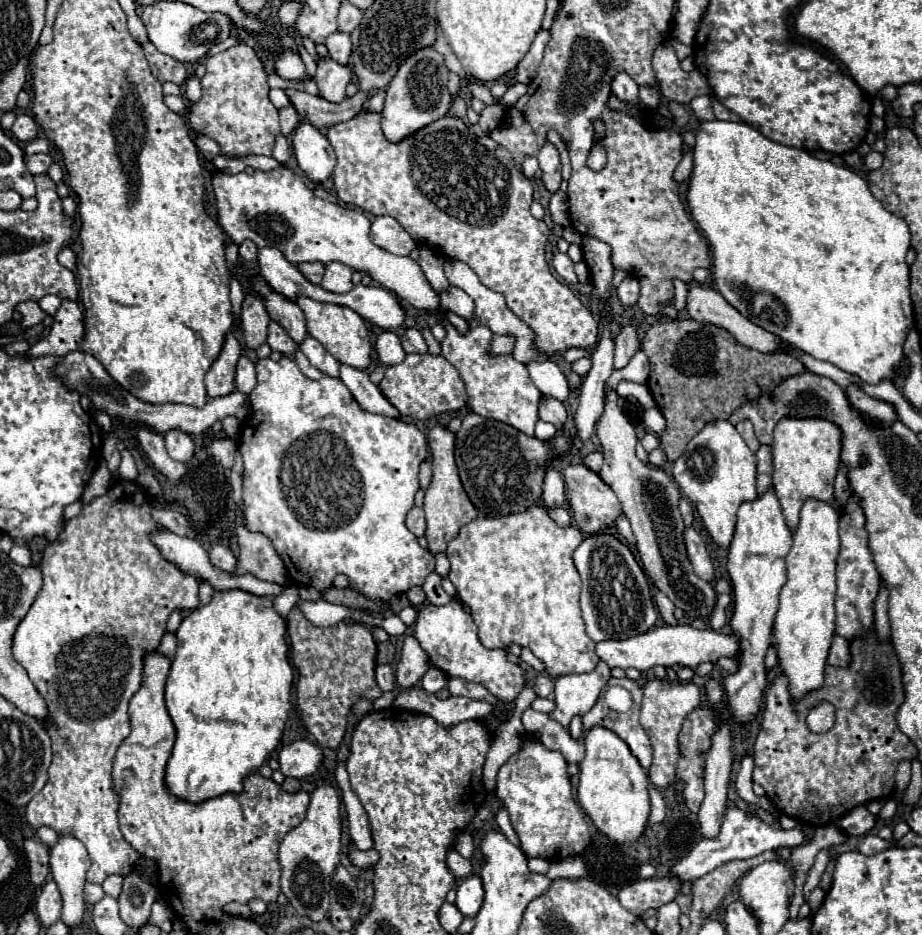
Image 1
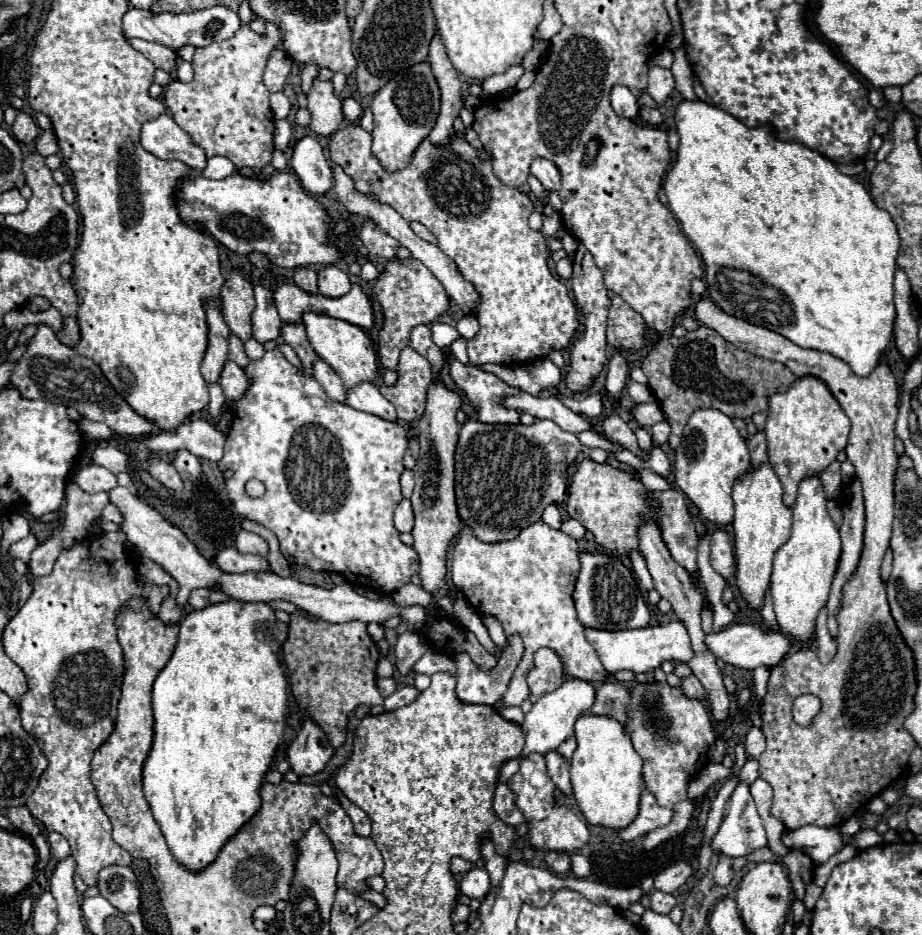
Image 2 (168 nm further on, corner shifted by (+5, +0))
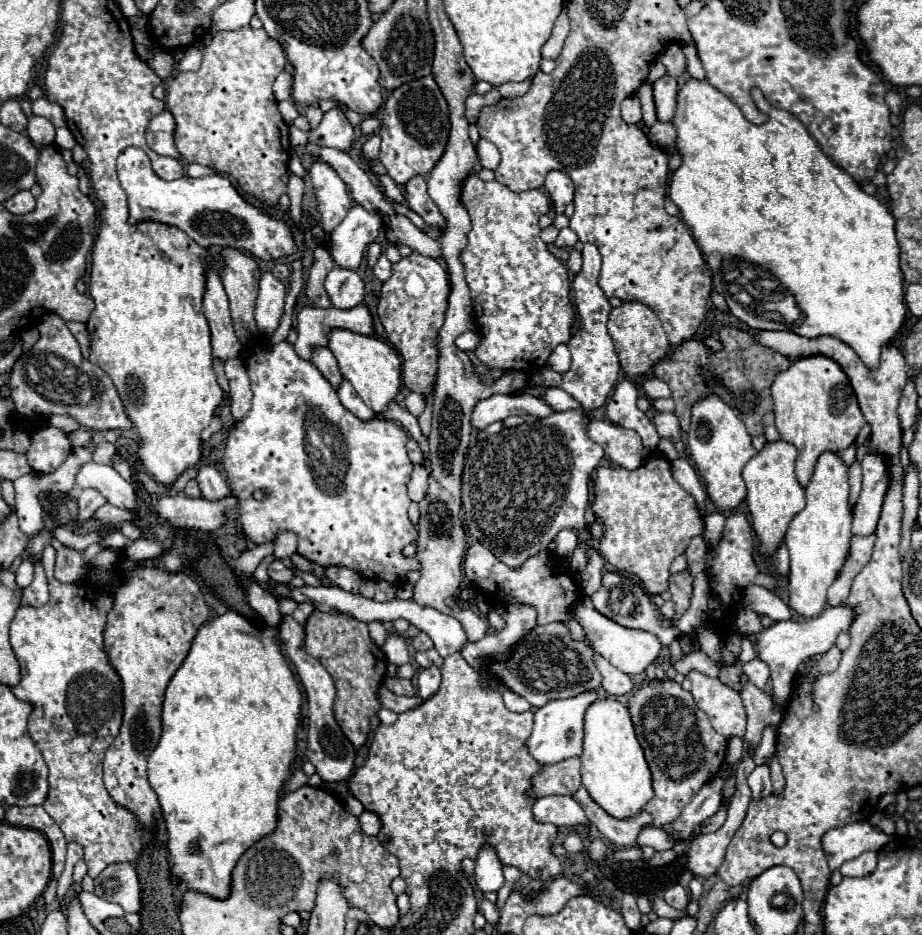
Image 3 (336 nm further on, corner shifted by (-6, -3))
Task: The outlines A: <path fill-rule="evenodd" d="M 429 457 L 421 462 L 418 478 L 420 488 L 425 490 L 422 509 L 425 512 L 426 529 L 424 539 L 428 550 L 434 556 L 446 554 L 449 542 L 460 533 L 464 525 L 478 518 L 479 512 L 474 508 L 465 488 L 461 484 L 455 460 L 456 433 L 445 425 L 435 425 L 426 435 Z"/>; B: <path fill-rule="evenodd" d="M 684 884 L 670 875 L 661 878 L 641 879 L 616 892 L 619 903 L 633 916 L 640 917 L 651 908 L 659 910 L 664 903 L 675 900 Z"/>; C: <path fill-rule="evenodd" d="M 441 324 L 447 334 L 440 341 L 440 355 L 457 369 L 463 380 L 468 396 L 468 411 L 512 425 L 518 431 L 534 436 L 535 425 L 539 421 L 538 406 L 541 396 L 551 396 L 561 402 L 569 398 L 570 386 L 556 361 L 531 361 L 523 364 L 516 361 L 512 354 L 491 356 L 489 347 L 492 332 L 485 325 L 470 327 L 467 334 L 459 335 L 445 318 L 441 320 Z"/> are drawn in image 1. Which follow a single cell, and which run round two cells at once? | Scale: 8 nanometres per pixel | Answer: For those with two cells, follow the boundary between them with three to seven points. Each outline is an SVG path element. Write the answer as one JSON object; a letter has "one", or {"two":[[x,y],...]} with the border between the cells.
{"A":{"two":[[429,457],[431,475],[428,485],[423,489]]},"B":"one","C":{"two":[[526,364],[528,377],[542,395]]}}

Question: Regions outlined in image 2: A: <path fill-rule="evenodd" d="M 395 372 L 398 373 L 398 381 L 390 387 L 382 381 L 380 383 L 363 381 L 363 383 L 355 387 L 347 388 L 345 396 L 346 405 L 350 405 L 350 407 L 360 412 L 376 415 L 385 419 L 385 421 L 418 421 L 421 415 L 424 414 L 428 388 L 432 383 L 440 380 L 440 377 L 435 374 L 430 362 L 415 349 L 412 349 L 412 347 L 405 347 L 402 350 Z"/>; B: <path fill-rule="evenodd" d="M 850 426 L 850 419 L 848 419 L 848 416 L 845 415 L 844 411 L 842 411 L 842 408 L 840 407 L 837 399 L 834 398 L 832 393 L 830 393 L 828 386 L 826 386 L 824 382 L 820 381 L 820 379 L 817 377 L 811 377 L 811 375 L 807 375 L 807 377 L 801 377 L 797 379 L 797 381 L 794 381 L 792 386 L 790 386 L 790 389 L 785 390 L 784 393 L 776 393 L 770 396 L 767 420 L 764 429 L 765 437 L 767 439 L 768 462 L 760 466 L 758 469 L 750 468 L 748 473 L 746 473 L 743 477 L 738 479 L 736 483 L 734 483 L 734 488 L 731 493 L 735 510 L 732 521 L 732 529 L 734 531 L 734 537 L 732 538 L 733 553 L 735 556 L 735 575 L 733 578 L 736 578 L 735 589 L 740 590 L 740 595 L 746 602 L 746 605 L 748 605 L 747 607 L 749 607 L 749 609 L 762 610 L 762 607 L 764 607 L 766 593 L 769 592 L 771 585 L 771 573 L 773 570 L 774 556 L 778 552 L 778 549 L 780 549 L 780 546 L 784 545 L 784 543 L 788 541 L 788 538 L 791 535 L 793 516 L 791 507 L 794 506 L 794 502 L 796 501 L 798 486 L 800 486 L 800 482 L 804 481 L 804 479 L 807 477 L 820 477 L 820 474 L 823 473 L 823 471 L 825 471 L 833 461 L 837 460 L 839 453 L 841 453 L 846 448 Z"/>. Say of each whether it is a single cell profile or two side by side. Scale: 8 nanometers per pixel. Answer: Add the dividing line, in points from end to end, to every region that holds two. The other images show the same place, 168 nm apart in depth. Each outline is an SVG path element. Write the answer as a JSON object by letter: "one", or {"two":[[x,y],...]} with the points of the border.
{"A":{"two":[[378,383],[377,388],[379,392],[395,409],[397,420]]},"B":{"two":[[768,462],[781,485],[782,501],[790,508]]}}

